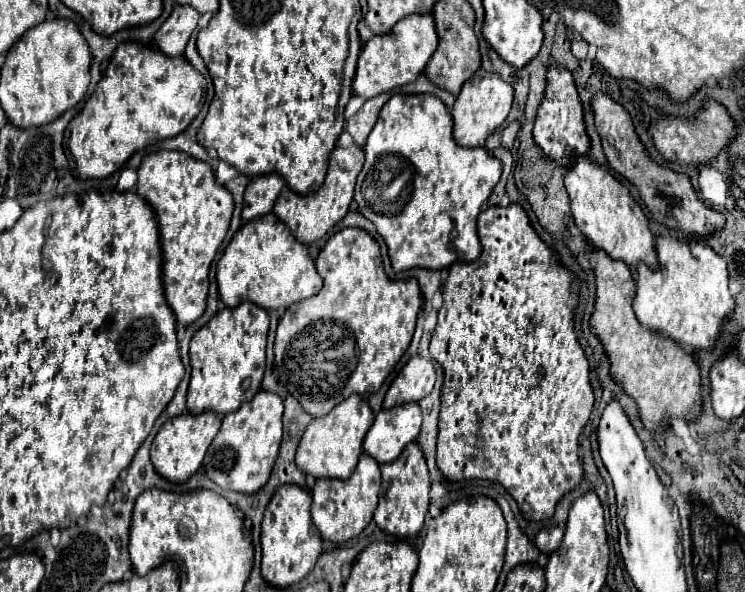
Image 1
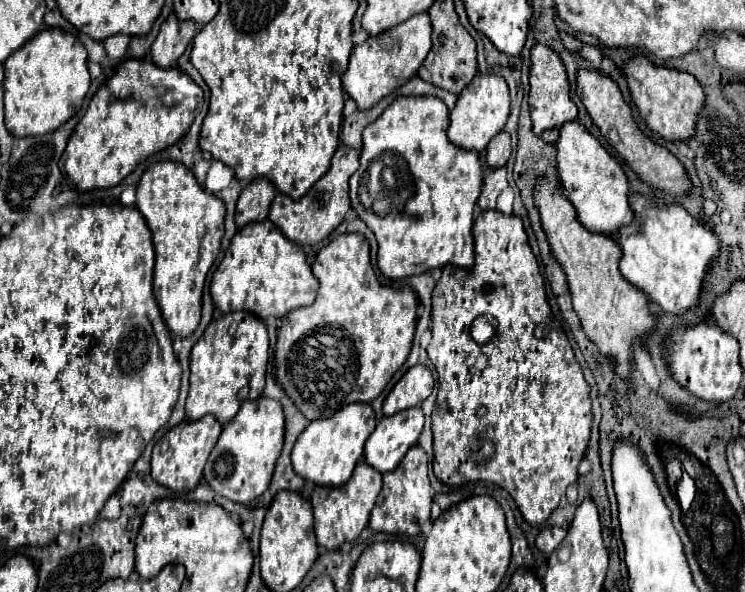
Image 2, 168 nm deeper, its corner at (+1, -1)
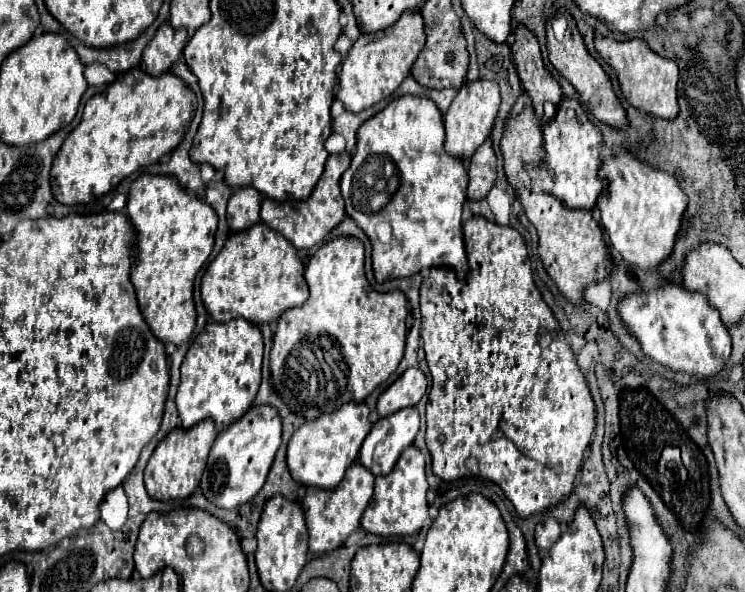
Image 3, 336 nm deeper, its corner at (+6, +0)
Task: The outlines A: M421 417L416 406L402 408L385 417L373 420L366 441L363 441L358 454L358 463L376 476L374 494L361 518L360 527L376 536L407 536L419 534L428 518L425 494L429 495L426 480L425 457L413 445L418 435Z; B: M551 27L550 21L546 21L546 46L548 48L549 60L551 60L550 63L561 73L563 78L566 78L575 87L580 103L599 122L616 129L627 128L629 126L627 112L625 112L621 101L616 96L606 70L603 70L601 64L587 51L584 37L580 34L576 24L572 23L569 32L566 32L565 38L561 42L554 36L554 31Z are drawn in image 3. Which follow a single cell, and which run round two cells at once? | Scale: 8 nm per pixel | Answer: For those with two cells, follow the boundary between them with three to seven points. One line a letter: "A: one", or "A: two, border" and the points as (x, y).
A: two, border (412, 445), (409, 445), (398, 456), (393, 468), (386, 475), (378, 475), (376, 477)
B: one

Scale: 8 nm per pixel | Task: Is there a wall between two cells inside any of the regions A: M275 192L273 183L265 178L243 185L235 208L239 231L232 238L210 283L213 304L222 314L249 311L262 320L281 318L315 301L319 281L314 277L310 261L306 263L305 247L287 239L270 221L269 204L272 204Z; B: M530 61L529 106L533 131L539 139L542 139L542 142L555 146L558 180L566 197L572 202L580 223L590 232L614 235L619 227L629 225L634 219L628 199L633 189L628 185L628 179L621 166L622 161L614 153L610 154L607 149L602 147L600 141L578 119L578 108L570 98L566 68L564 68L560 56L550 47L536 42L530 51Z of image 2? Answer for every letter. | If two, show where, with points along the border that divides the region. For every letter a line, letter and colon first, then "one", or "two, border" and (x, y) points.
A: two, border (268, 218), (250, 222), (239, 228)
B: two, border (577, 118), (569, 119), (559, 128), (555, 145)

